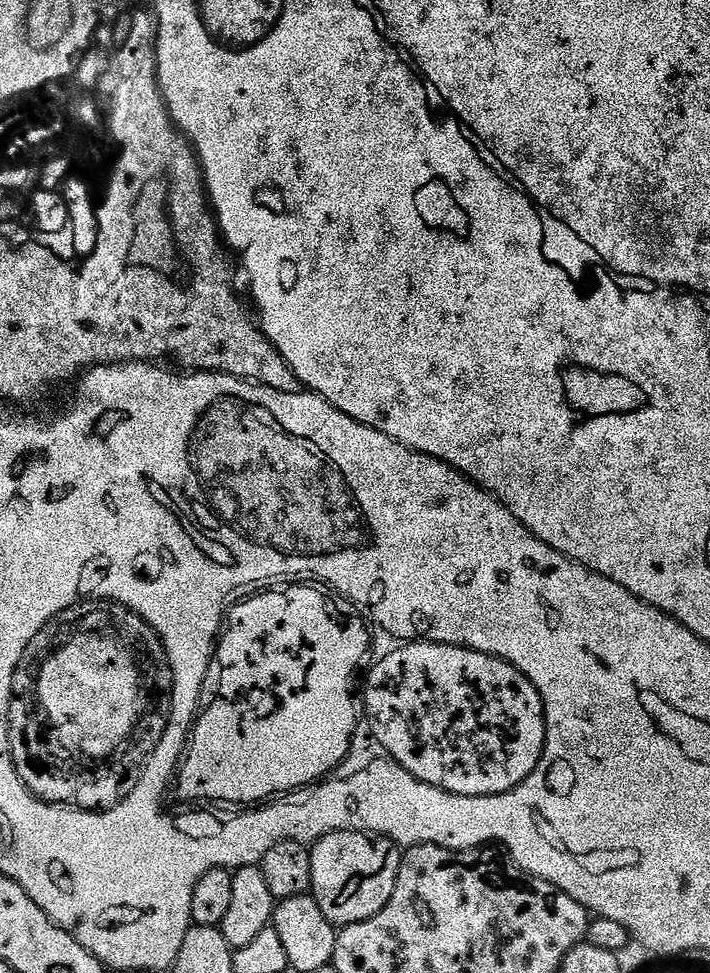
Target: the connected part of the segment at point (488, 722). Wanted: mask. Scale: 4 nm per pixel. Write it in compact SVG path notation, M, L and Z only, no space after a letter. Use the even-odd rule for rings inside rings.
M448 644L444 648L436 648L436 645L432 645L432 648L424 648L424 645L421 645L420 648L406 648L404 652L390 654L390 658L385 659L385 662L373 671L372 684L369 684L368 689L367 707L371 713L374 734L378 737L376 744L383 751L387 752L396 763L401 764L403 768L422 778L423 781L446 787L458 793L489 794L500 789L507 789L520 779L526 778L529 769L533 768L546 752L544 707L537 688L521 671L510 666L506 661L463 646Z

